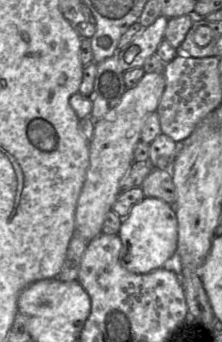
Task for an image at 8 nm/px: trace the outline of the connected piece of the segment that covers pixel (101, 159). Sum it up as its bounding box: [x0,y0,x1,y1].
[75,73,165,242]

